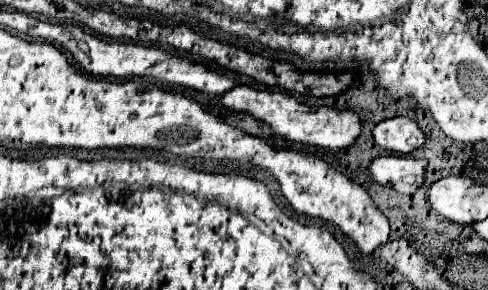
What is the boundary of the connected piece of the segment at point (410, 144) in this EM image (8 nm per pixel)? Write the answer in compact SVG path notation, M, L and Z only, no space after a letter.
M392 117L380 121L372 129L372 137L382 149L400 155L408 155L424 143L424 133L410 117Z

